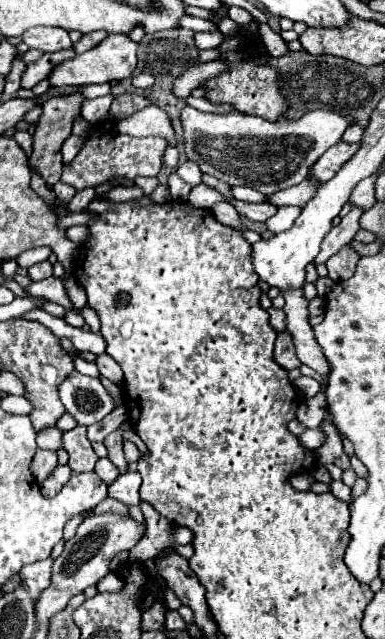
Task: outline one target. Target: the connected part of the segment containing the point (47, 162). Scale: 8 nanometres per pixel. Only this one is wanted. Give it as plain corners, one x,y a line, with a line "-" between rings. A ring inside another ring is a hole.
75,93
75,95
67,95
67,97
55,97
55,99
49,99
47,103
43,103
43,113
37,121
37,129
35,129
35,135
33,135
33,153
29,157
29,167
35,173
39,173
45,179
45,183
49,183
49,185
55,185
61,177
61,171
63,171
61,145
71,135
73,121
81,111
83,101
85,101
83,95

